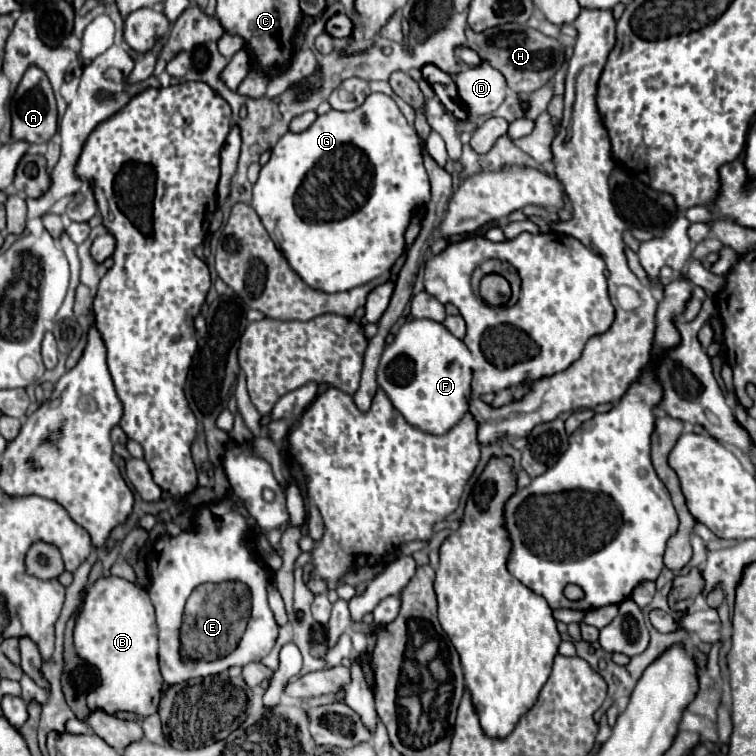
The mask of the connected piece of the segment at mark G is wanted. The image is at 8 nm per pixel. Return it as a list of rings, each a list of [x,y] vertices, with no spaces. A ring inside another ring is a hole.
[[[370,94],[366,98],[366,102],[362,106],[358,106],[358,110],[352,112],[338,112],[338,110],[330,110],[324,116],[318,116],[318,120],[300,134],[284,134],[278,144],[272,148],[270,160],[262,166],[260,170],[260,178],[254,184],[254,196],[252,196],[252,206],[258,212],[262,224],[266,226],[266,230],[278,240],[280,250],[284,252],[286,260],[290,262],[290,266],[294,268],[294,272],[312,288],[334,294],[334,292],[344,292],[344,290],[352,290],[356,286],[362,286],[374,278],[378,278],[380,274],[384,274],[386,270],[390,270],[398,258],[404,254],[404,232],[410,224],[412,212],[416,206],[422,206],[424,200],[430,200],[430,182],[428,182],[428,174],[424,170],[424,162],[422,162],[422,152],[420,152],[420,140],[418,134],[414,130],[414,126],[410,126],[406,122],[406,118],[402,116],[402,112],[398,110],[396,102],[386,96],[386,94]]]

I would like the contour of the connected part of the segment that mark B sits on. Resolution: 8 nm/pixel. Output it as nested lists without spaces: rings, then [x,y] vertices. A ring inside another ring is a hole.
[[[102,576],[92,586],[86,586],[82,590],[82,608],[76,616],[74,624],[74,648],[76,654],[98,668],[100,672],[100,684],[92,692],[88,692],[86,702],[88,708],[116,714],[116,712],[134,712],[140,716],[150,716],[158,712],[158,704],[163,694],[164,684],[158,664],[158,628],[156,628],[156,616],[154,606],[150,602],[150,596],[140,586],[114,578],[114,576]]]

